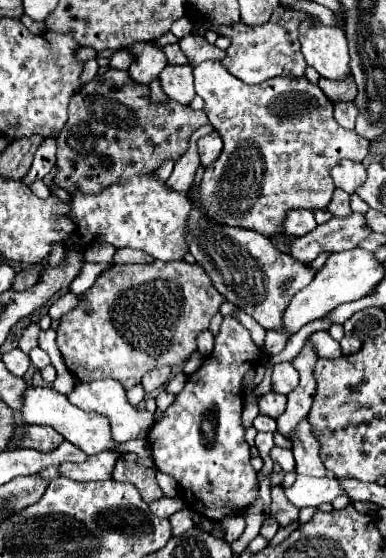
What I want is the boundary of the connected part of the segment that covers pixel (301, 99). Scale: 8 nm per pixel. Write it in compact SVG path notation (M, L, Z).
M208 60L193 69L195 91L205 101L205 113L209 123L221 135L225 147L215 163L205 169L199 197L203 203L203 213L213 221L245 227L259 231L267 237L281 235L281 221L289 209L325 209L331 201L335 185L329 171L341 161L363 161L367 157L369 141L359 137L355 131L343 129L333 119L333 105L325 99L325 93L309 83L307 77L301 79L269 79L259 85L245 85L225 71L219 61Z

